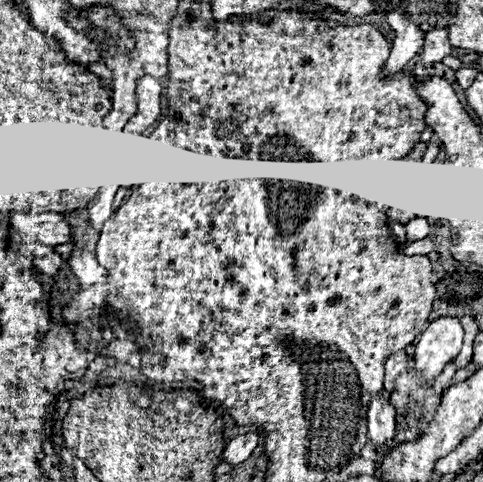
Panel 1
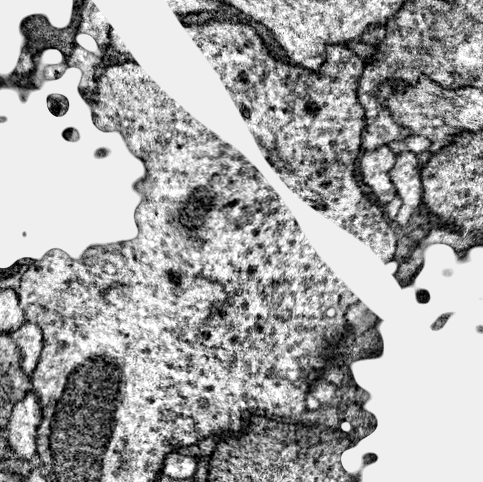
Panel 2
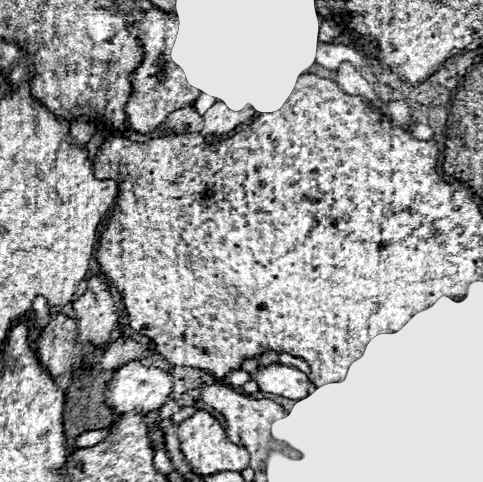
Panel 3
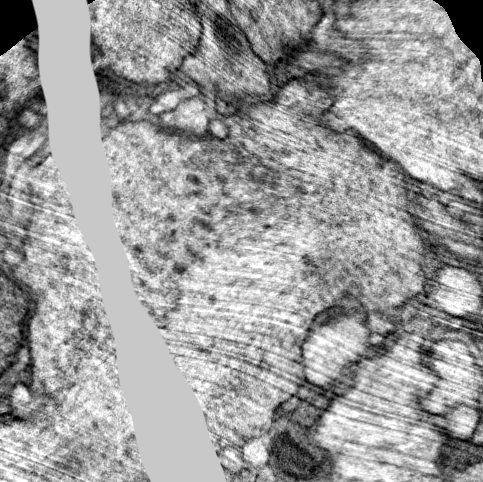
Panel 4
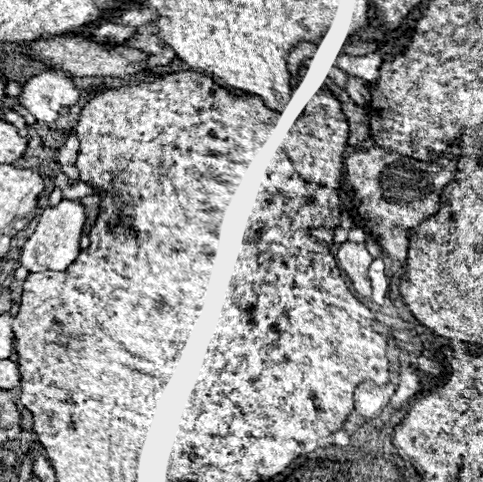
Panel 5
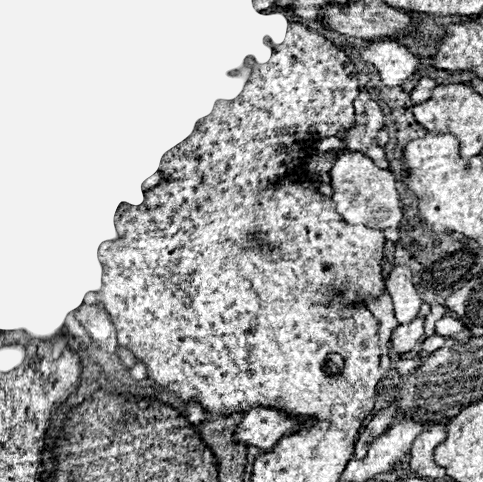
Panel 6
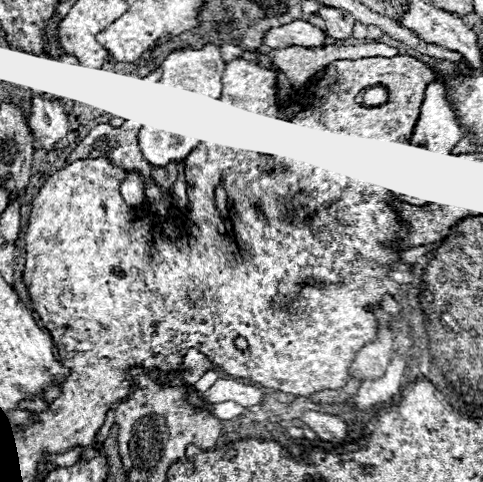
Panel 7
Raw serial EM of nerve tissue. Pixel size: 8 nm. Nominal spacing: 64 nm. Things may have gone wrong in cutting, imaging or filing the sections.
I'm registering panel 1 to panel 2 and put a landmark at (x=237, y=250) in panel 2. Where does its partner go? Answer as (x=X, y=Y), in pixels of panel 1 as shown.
(x=240, y=214)

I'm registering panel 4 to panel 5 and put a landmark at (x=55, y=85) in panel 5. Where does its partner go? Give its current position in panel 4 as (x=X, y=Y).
(x=465, y=282)

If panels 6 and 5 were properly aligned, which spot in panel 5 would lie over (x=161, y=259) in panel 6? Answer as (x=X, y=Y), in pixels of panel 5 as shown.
(x=292, y=316)

